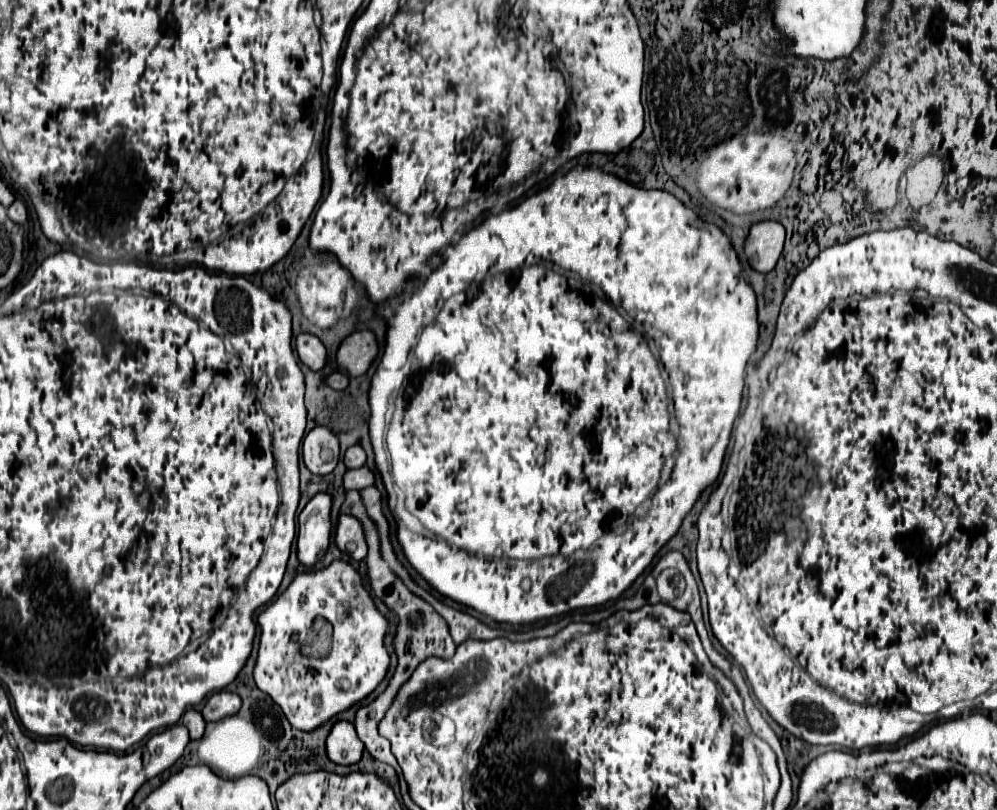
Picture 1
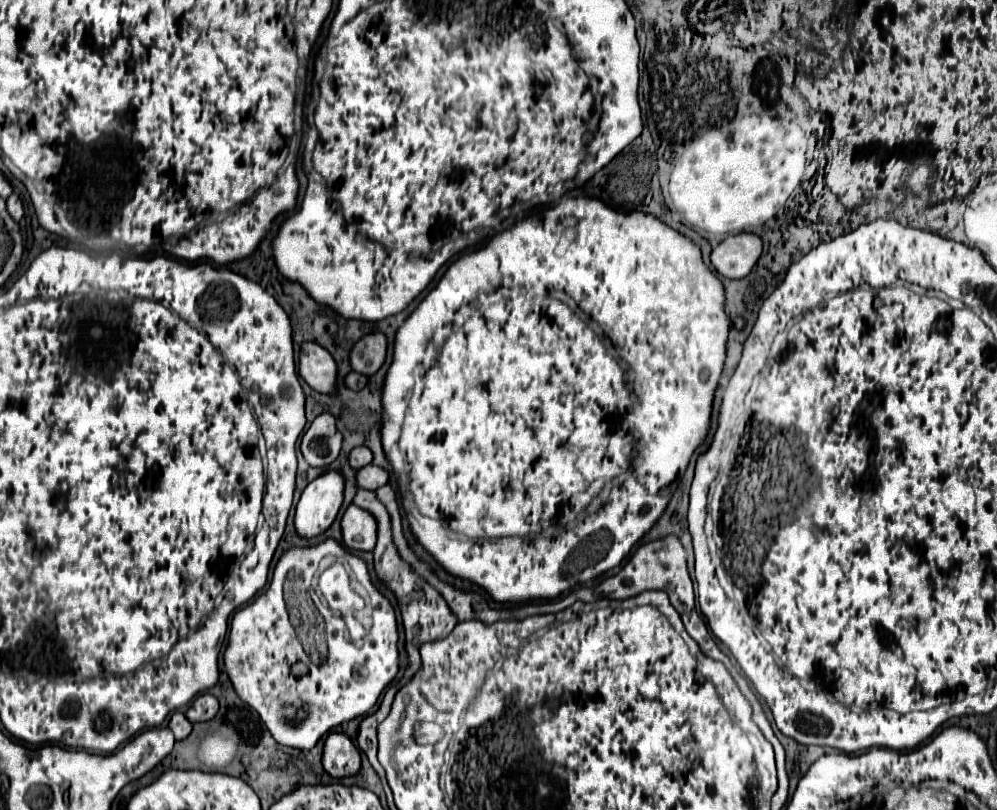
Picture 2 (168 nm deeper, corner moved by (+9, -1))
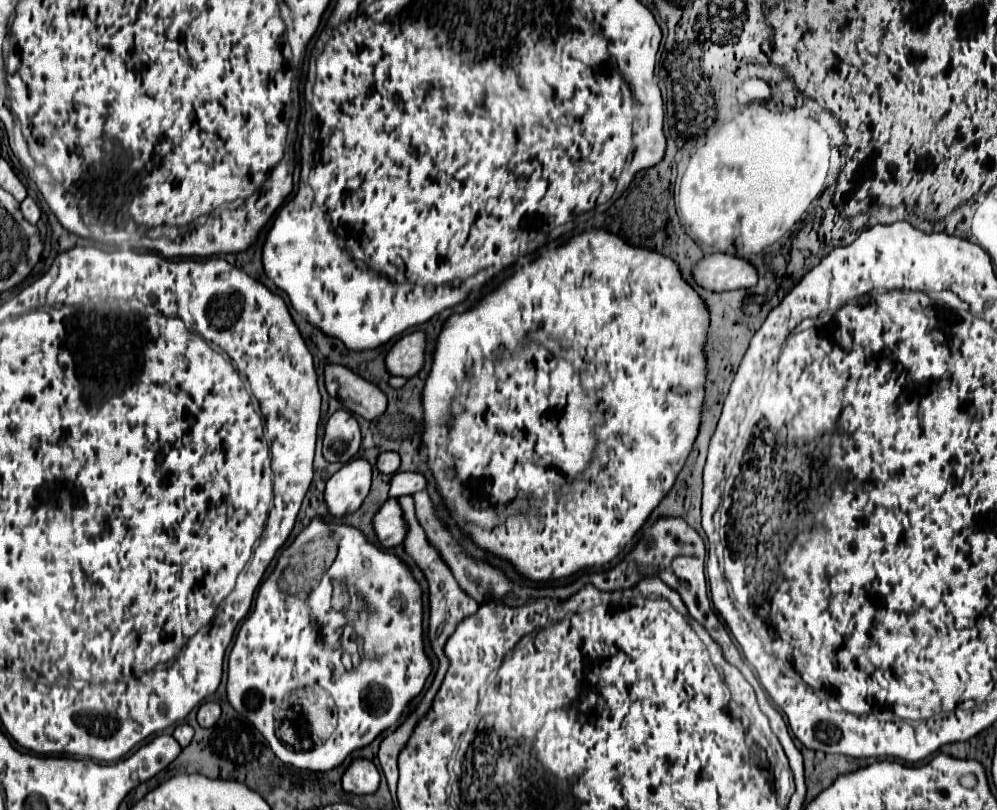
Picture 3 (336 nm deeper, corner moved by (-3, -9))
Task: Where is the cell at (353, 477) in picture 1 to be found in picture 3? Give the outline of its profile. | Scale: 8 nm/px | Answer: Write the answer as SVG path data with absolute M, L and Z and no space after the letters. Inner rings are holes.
M396 472L390 480L390 498L400 498L404 494L414 494L426 488L426 478L416 472Z

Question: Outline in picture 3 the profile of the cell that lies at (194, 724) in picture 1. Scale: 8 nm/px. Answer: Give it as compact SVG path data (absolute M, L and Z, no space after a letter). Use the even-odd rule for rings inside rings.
M180 724L180 726L176 726L176 730L174 730L174 738L178 740L178 744L180 744L182 748L190 744L192 736L194 736L194 730L192 730L192 726L188 726L188 724Z

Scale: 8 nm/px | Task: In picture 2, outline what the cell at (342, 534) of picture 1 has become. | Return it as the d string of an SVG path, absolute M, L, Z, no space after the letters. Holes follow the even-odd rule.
M354 504L348 506L342 518L342 538L350 550L374 550L376 546L376 518Z

